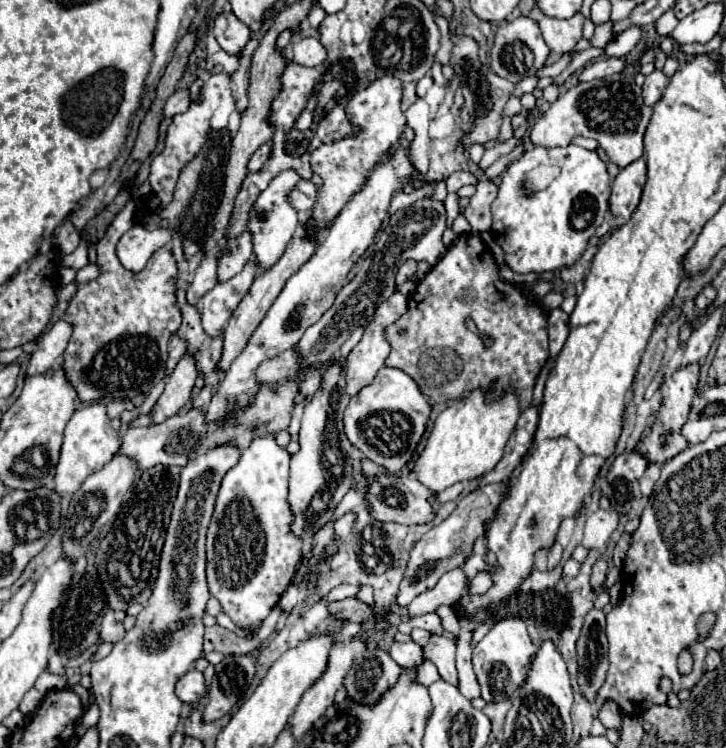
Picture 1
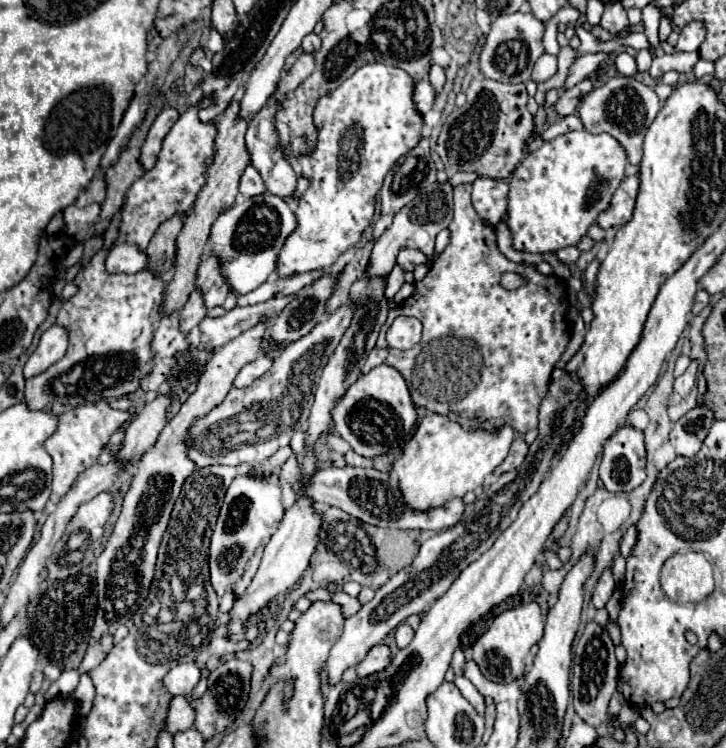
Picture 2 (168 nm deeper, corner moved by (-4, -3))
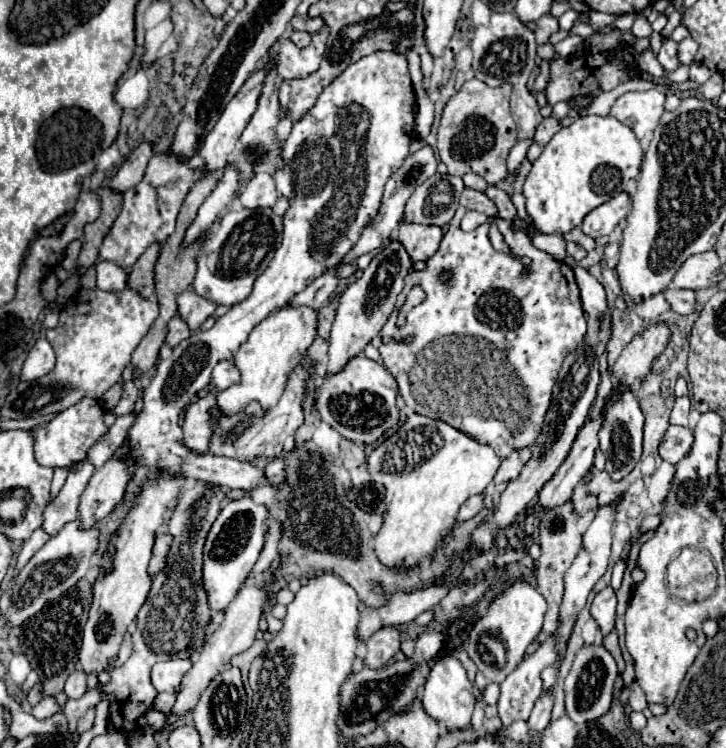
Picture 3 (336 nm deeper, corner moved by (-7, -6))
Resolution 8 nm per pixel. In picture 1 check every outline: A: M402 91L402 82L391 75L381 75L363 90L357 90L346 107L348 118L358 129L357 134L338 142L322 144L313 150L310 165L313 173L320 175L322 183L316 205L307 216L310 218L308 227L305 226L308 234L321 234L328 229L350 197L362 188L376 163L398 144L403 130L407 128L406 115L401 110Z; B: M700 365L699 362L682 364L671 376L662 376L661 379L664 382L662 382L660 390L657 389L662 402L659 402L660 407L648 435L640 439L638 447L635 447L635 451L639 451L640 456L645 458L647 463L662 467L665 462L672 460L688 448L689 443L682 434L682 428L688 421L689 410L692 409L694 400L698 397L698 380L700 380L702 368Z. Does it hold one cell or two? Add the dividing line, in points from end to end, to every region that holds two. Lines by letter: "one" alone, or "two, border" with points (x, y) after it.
A: one
B: one

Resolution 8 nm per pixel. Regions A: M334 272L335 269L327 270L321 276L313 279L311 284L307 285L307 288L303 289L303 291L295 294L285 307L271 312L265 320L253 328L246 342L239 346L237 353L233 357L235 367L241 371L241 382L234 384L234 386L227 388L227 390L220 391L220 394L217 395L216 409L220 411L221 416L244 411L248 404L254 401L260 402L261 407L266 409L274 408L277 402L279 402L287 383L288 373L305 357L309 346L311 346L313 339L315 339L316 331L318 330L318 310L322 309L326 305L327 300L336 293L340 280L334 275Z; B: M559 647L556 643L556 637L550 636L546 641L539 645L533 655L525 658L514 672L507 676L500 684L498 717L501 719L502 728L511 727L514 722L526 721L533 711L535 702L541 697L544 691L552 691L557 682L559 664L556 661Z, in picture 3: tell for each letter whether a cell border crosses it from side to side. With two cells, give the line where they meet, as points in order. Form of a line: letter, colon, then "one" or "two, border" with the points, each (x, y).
A: two, border (285, 305), (292, 307), (305, 305), (316, 312)
B: two, border (557, 664), (548, 665), (540, 672), (541, 689), (543, 691)

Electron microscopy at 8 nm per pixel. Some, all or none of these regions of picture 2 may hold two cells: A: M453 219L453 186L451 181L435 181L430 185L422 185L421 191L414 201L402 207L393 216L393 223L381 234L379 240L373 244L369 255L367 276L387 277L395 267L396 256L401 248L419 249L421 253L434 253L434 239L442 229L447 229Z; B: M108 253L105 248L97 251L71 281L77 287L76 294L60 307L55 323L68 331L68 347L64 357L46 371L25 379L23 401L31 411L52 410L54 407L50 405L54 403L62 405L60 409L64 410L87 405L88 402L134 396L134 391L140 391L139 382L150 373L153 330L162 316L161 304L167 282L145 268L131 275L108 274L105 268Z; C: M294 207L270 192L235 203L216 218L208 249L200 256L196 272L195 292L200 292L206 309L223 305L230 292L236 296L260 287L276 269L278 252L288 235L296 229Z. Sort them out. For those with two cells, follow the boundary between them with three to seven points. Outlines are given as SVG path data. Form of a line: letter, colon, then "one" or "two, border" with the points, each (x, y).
A: one
B: one
C: two, border (208, 249), (219, 264), (223, 282), (230, 291)

